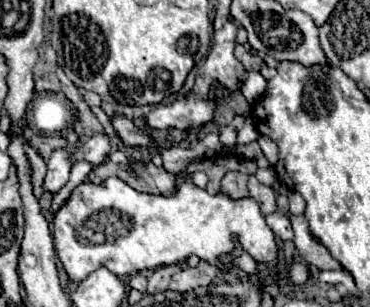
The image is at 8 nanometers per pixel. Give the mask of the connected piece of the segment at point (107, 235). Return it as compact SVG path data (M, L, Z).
M107 178L101 184L93 182L83 182L79 184L69 200L59 208L59 212L53 218L53 242L57 248L57 256L69 276L71 282L81 282L87 278L87 274L95 272L97 268L105 266L109 268L115 276L125 278L131 274L131 270L143 272L151 270L163 264L177 264L189 258L191 254L199 256L201 260L207 260L209 264L219 266L219 254L227 252L231 258L231 252L235 248L231 234L239 236L239 244L253 256L255 262L263 262L267 268L277 264L277 246L275 246L275 236L271 228L265 224L265 218L253 198L243 198L243 200L231 200L225 194L207 194L205 190L197 188L191 178L187 178L177 194L173 196L151 196L151 194L141 194L133 190L129 184L125 184L119 178Z

